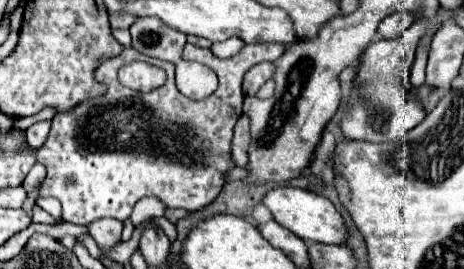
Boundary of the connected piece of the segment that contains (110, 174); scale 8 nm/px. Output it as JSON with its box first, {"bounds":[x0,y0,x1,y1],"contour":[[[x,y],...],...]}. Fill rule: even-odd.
{"bounds":[24,42,284,226],"contour":[[[256,42],[246,44],[238,56],[220,60],[208,48],[186,44],[182,58],[210,66],[220,80],[214,94],[204,100],[190,100],[174,84],[174,64],[156,58],[146,58],[146,62],[166,70],[168,80],[164,86],[150,92],[122,86],[116,78],[122,62],[144,60],[132,46],[124,48],[122,54],[108,58],[96,68],[94,76],[106,84],[106,94],[88,98],[72,110],[58,112],[52,118],[52,130],[44,146],[24,146],[26,152],[32,152],[48,168],[38,198],[58,198],[66,222],[82,226],[100,218],[126,220],[134,204],[144,196],[154,196],[168,208],[198,210],[208,206],[226,184],[228,170],[236,166],[232,164],[232,136],[243,114],[242,78],[250,66],[276,60],[280,54],[284,54],[284,46]]]}

